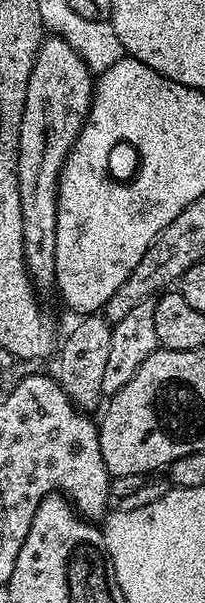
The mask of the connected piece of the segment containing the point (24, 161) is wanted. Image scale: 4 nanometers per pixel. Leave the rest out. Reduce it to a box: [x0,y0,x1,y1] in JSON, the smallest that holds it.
[18,36,94,291]

